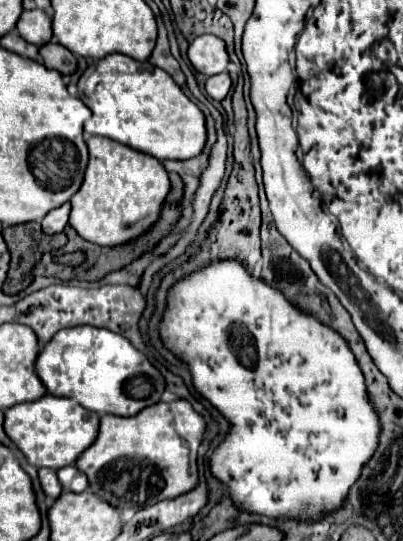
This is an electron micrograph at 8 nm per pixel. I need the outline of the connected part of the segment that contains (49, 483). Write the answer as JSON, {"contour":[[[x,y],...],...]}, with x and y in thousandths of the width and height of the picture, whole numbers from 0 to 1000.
{"contour":[[[122,865],[97,869],[97,891],[102,891],[102,906],[112,909],[112,917],[141,921],[151,913],[151,895],[141,887],[141,876],[127,872]]]}

